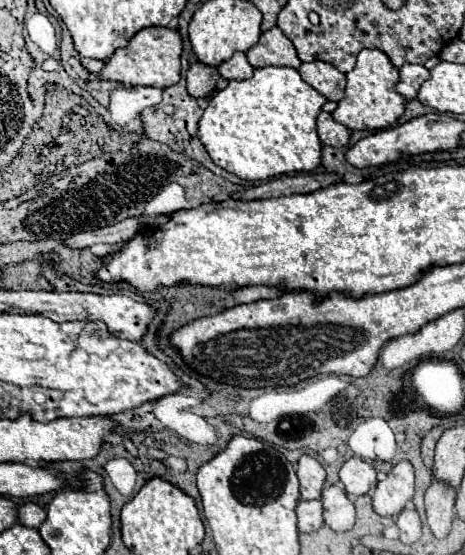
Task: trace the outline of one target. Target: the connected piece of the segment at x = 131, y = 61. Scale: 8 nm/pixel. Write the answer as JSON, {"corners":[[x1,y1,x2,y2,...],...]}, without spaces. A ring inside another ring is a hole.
{"corners":[[147,27,141,29,127,47,117,49,107,61,105,67,99,71,99,79,105,81,117,81,121,85,129,87,171,87,179,81,179,71,181,71,181,35,177,29,167,29,167,27]]}

